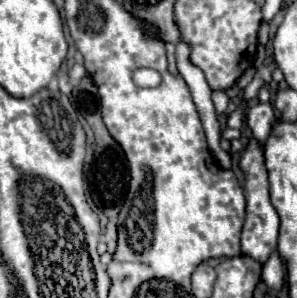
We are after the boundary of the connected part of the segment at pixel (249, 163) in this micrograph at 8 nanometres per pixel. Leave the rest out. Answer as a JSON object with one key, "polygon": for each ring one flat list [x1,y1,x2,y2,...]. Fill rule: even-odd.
{"polygon":[[250,138,246,144,246,150,240,156,238,162,246,184,246,222,242,228,242,254,266,262,268,256,276,250,276,236,278,236,278,214,270,202,270,194,268,194,268,172,264,166,264,150,262,144,256,138]]}

